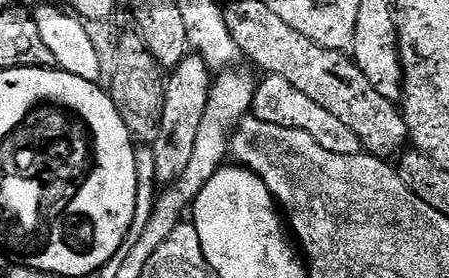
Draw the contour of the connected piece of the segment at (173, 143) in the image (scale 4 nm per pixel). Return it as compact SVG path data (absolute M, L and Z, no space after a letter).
M195 52L188 53L182 64L178 64L167 75L160 128L150 142L152 166L156 169L157 180L163 184L171 184L178 176L182 176L182 172L186 172L186 164L190 164L190 156L194 156L198 128L202 128L202 116L206 116L206 104L210 100L213 81L214 72L206 60L202 60L202 56Z

